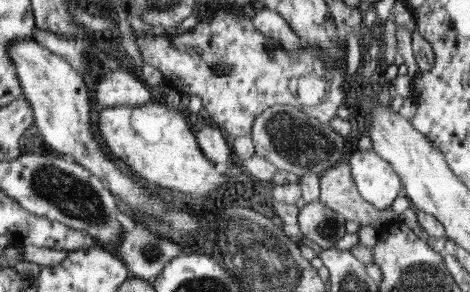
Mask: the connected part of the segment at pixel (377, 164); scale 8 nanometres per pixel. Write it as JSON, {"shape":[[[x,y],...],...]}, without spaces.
{"shape":[[[373,149],[368,151],[355,152],[346,164],[351,169],[351,174],[354,176],[355,183],[358,185],[359,192],[368,203],[373,203],[377,208],[388,209],[392,205],[392,201],[400,195],[403,182],[398,179],[395,169],[383,159],[383,156],[378,155]]]}

